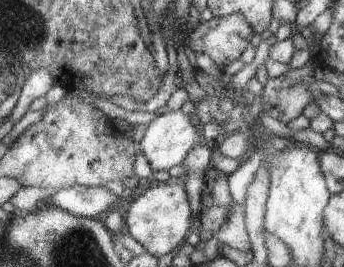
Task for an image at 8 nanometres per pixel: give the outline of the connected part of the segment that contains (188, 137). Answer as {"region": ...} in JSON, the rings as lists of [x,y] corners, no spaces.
{"region":[[[179,109],[178,111],[163,110],[160,117],[151,121],[146,128],[142,140],[138,143],[141,154],[145,156],[144,162],[149,163],[152,170],[168,171],[173,166],[181,164],[187,153],[195,145],[213,146],[205,137],[200,136],[197,130],[199,127],[193,126],[189,120],[188,109]]]}

